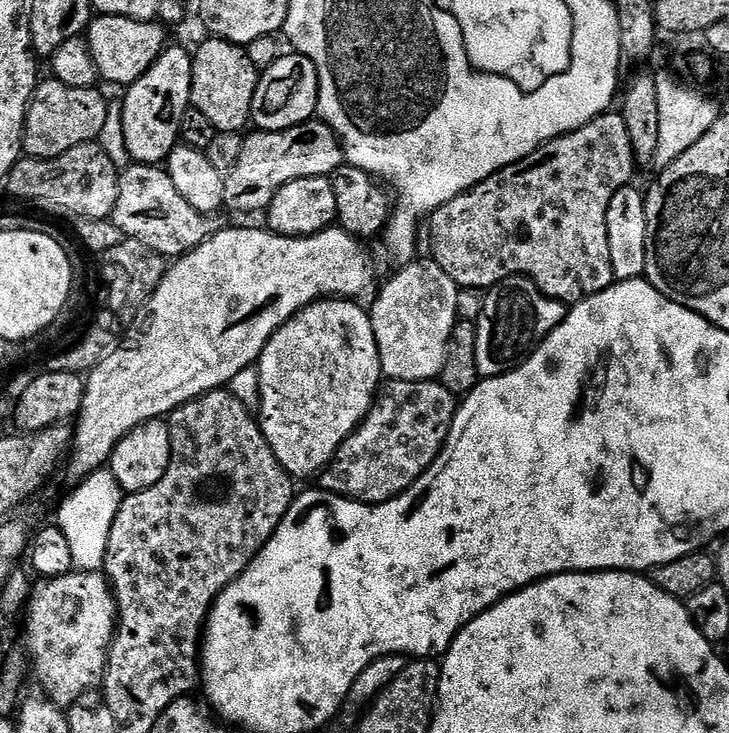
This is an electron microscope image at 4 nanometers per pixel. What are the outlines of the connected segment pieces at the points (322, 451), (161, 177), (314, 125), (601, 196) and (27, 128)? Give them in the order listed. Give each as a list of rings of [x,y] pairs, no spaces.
[[[325,298],[318,300],[314,304],[308,304],[294,318],[290,318],[281,328],[272,335],[270,342],[262,350],[258,367],[260,370],[260,403],[258,405],[259,426],[262,434],[266,438],[266,442],[270,442],[270,446],[274,450],[274,454],[278,458],[278,462],[288,475],[293,478],[299,476],[319,477],[320,473],[327,468],[330,461],[336,456],[336,451],[356,433],[357,428],[363,424],[364,419],[368,416],[369,410],[375,404],[378,395],[378,389],[382,384],[382,373],[380,370],[380,355],[378,354],[378,342],[374,338],[374,326],[372,325],[372,317],[367,311],[364,312],[359,308],[357,301],[352,298]]]
[[[137,163],[131,167],[120,172],[118,202],[110,217],[111,223],[116,223],[127,239],[144,243],[151,253],[159,253],[164,258],[184,256],[208,240],[214,231],[214,225],[208,221],[211,219],[194,210],[194,206],[178,194],[178,186],[174,186],[163,167]]]
[[[313,118],[293,128],[287,128],[281,132],[253,131],[253,136],[248,135],[243,139],[242,154],[238,156],[238,162],[226,173],[224,178],[224,203],[236,212],[260,212],[263,213],[272,204],[274,194],[282,190],[292,180],[298,178],[310,178],[311,176],[331,177],[345,163],[344,146],[336,131],[319,118]]]
[[[609,110],[603,112],[601,116],[596,116],[589,124],[584,124],[578,130],[568,132],[565,136],[554,138],[546,142],[535,152],[526,158],[498,170],[490,178],[486,178],[481,184],[474,185],[469,192],[462,193],[458,198],[454,198],[450,203],[443,204],[442,207],[431,213],[432,220],[432,252],[431,259],[436,261],[446,274],[460,288],[474,288],[477,290],[495,289],[509,278],[517,276],[527,276],[552,300],[561,300],[566,305],[579,304],[581,300],[590,298],[602,290],[606,290],[614,283],[612,267],[610,266],[610,242],[606,234],[606,210],[610,210],[610,198],[619,188],[629,187],[633,183],[632,175],[638,171],[638,165],[632,153],[632,142],[630,140],[630,130],[626,130],[626,122],[619,111]]]
[[[55,78],[41,79],[32,94],[24,123],[23,151],[33,160],[53,160],[74,146],[99,141],[108,124],[108,104],[99,87],[66,86]]]

